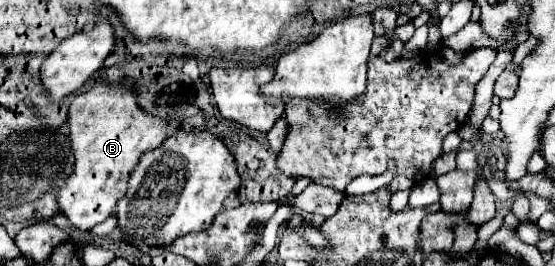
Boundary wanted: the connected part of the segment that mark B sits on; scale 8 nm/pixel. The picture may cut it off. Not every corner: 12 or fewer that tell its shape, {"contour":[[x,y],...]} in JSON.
{"contour":[[126,84],[68,110],[74,170],[58,192],[80,232],[114,216],[140,156],[166,140]]}

